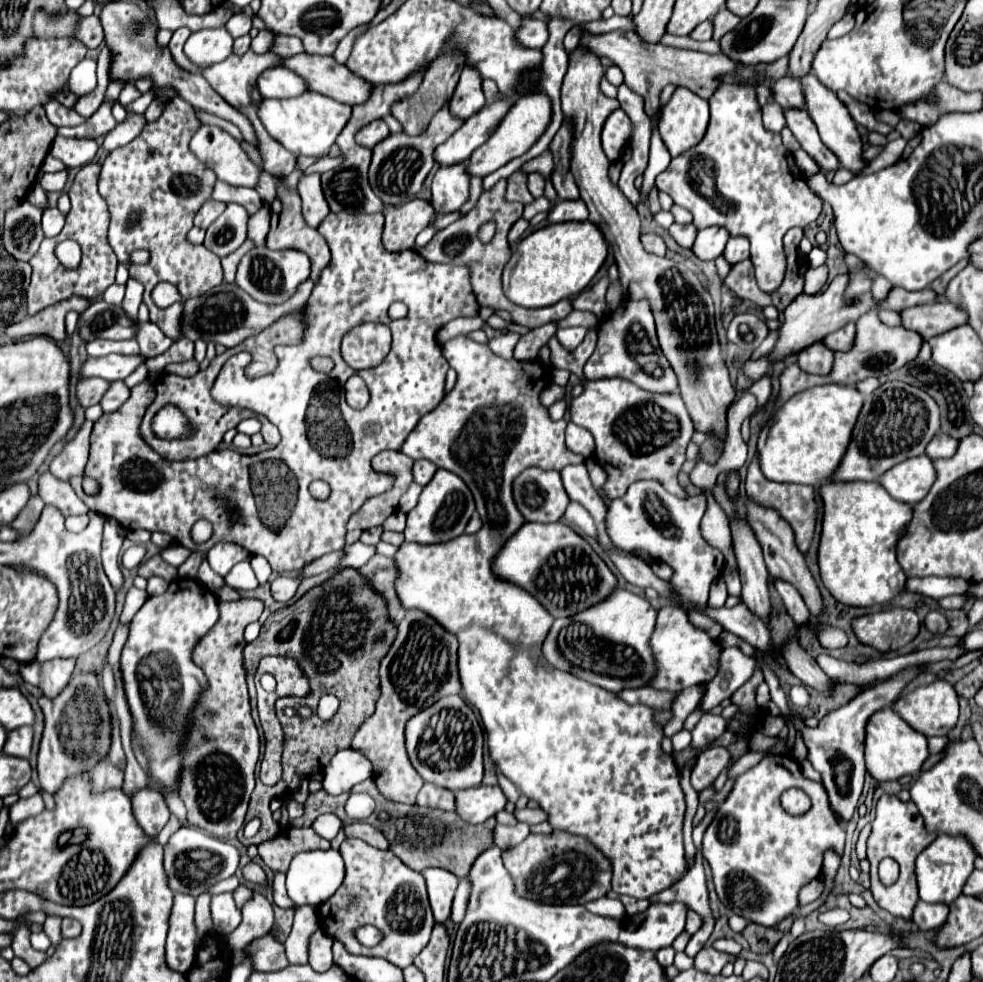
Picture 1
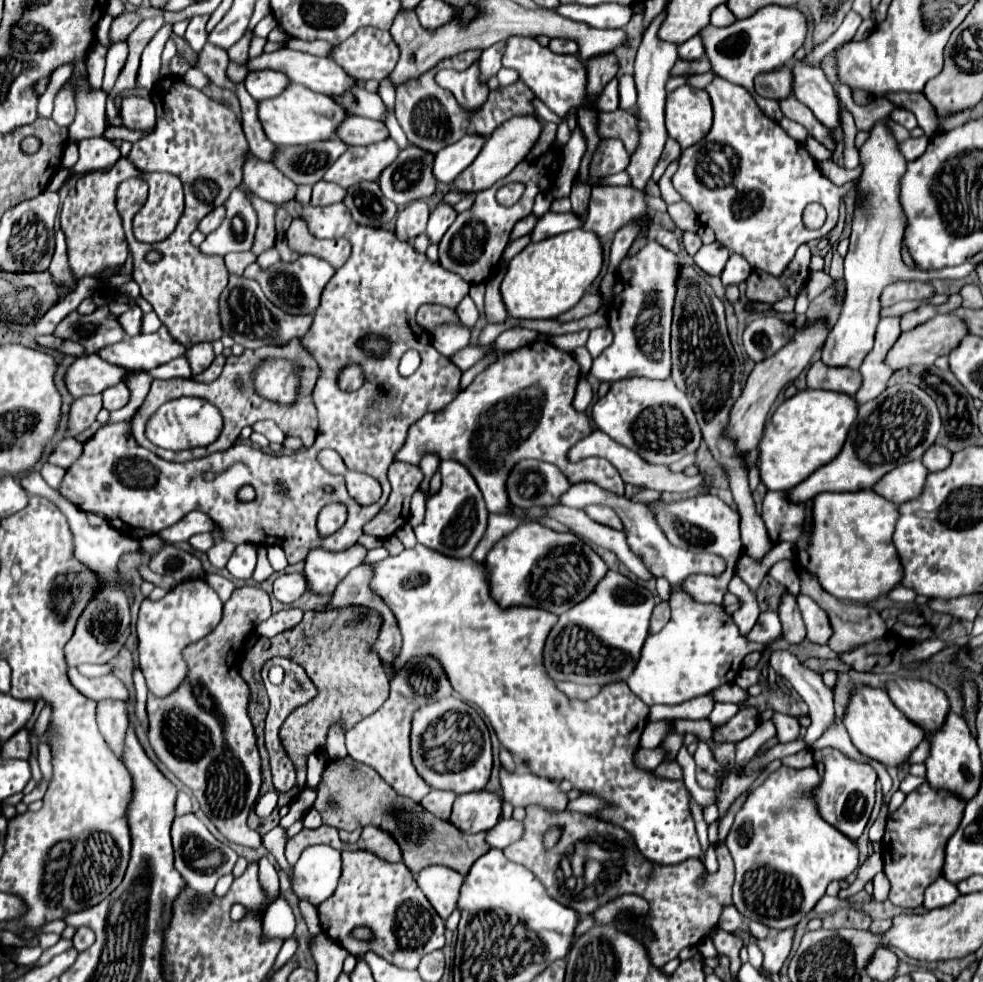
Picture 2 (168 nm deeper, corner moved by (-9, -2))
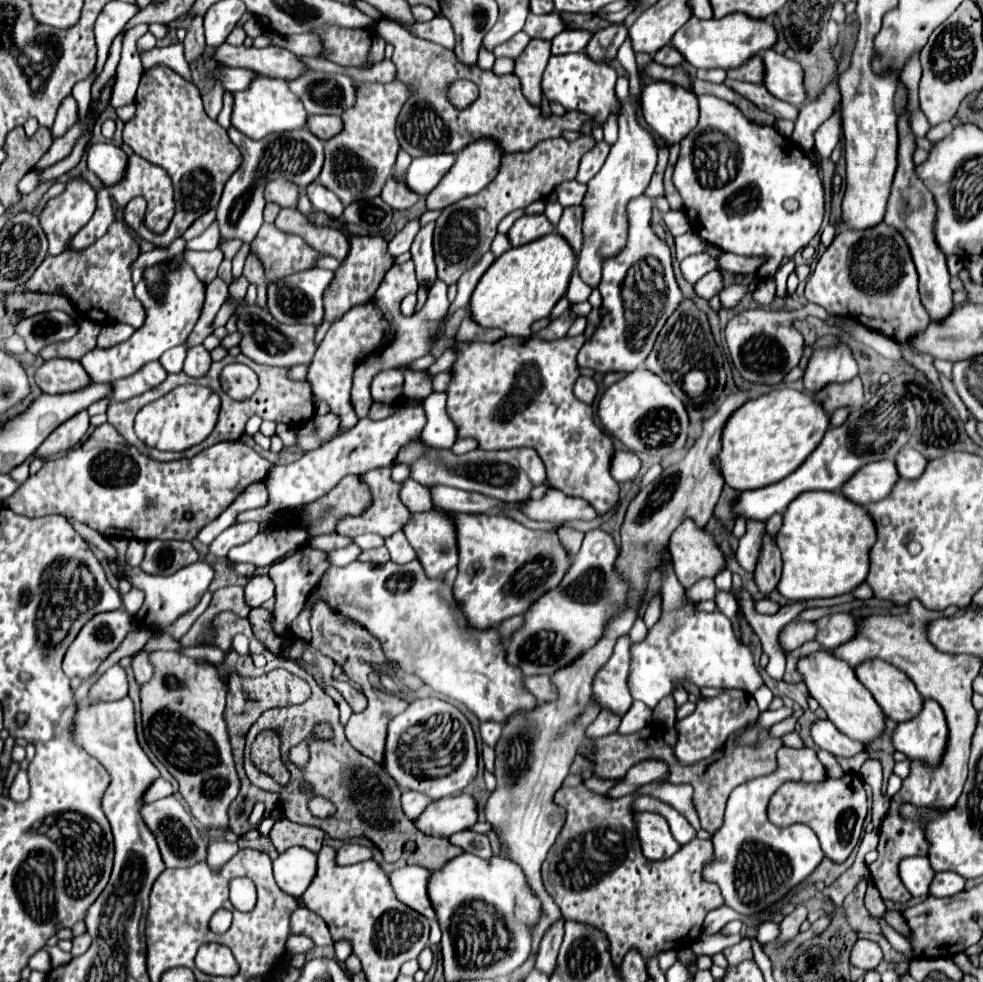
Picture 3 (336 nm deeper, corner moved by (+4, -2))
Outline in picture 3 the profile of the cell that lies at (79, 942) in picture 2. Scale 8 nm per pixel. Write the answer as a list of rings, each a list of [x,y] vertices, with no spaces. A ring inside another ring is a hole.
[[[80,934],[80,936],[74,936],[72,938],[72,956],[80,956],[80,954],[84,954],[86,950],[88,950],[88,946],[90,946],[90,936],[88,934]]]

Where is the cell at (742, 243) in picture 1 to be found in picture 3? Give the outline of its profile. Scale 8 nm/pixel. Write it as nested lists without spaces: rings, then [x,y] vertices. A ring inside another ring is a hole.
[[[716,268],[712,272],[708,272],[706,276],[702,276],[702,280],[698,284],[694,284],[694,290],[698,296],[710,300],[712,296],[720,294],[720,290],[724,288],[724,274]]]

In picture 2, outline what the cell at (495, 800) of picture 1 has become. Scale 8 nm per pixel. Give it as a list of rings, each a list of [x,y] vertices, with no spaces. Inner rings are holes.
[[[479,790],[457,796],[449,822],[465,834],[491,830],[501,816],[501,800],[497,794]]]

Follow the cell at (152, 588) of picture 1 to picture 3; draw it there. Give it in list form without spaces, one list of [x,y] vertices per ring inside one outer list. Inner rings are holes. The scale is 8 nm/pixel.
[[[132,588],[128,594],[122,596],[122,602],[124,602],[126,612],[134,614],[142,606],[142,602],[144,602],[144,592],[140,592],[138,588]]]

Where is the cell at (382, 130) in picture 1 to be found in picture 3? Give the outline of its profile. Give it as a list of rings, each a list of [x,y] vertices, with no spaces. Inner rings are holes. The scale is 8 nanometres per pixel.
[[[308,116],[308,130],[320,140],[330,140],[338,136],[344,128],[340,116]]]

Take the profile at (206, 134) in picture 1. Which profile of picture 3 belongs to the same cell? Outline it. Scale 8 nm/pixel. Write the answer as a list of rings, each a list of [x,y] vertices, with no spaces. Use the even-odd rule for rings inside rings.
[[[284,178],[270,180],[264,186],[264,198],[266,198],[266,202],[276,202],[282,208],[294,208],[296,200],[298,200],[298,186]]]

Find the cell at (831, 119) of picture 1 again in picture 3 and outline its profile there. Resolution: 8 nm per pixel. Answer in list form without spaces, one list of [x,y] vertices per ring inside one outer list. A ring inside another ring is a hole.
[[[774,50],[764,52],[764,68],[766,78],[764,86],[768,92],[796,108],[802,108],[806,102],[806,88],[804,88],[804,70],[796,60],[786,58]]]

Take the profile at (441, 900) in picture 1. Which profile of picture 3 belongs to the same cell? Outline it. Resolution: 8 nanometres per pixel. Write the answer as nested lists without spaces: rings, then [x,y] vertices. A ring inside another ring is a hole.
[[[404,866],[404,868],[398,868],[392,874],[388,874],[396,896],[412,910],[420,912],[428,920],[434,920],[436,912],[428,898],[430,876],[432,876],[432,872],[422,866]]]

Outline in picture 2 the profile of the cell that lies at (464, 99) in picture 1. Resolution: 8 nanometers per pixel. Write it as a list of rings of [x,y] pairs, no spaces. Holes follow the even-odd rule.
[[[505,42],[493,44],[487,50],[483,50],[481,60],[479,60],[479,68],[481,68],[481,80],[489,80],[493,74],[499,72],[501,68],[501,56],[505,52]]]

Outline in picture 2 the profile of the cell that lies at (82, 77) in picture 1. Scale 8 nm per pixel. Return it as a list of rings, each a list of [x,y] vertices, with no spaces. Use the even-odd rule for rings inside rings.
[[[75,80],[75,104],[77,116],[69,126],[69,140],[79,142],[83,138],[103,136],[105,132],[105,92],[91,90],[87,80]]]

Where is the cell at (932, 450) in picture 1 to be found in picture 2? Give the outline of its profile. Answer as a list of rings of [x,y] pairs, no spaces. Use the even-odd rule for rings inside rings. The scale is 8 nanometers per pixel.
[[[929,446],[927,450],[925,450],[925,456],[921,458],[921,462],[925,464],[925,468],[929,470],[929,472],[939,472],[939,470],[945,470],[947,466],[949,466],[949,462],[951,462],[951,452],[947,450],[947,448],[943,448],[943,446]]]

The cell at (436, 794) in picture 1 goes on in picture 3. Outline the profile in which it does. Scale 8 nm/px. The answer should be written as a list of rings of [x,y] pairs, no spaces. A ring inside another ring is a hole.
[[[404,792],[402,794],[402,808],[404,808],[404,814],[410,816],[410,820],[416,820],[424,810],[426,806],[432,802],[432,798],[428,798],[426,794],[422,792]]]

